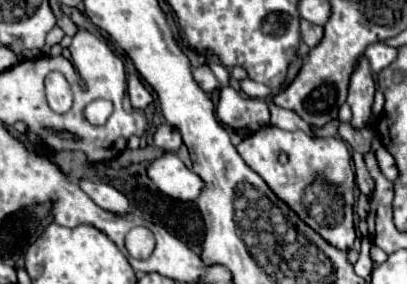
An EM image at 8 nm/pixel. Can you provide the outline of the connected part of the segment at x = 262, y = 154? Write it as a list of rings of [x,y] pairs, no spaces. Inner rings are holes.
[[[266,125],[238,145],[240,157],[250,169],[254,169],[268,187],[286,201],[302,221],[316,229],[330,245],[338,249],[350,249],[356,239],[354,203],[356,203],[356,177],[350,169],[350,151],[338,137],[310,137],[304,131],[284,131],[274,125]],[[278,153],[288,153],[288,163],[278,163]]]

